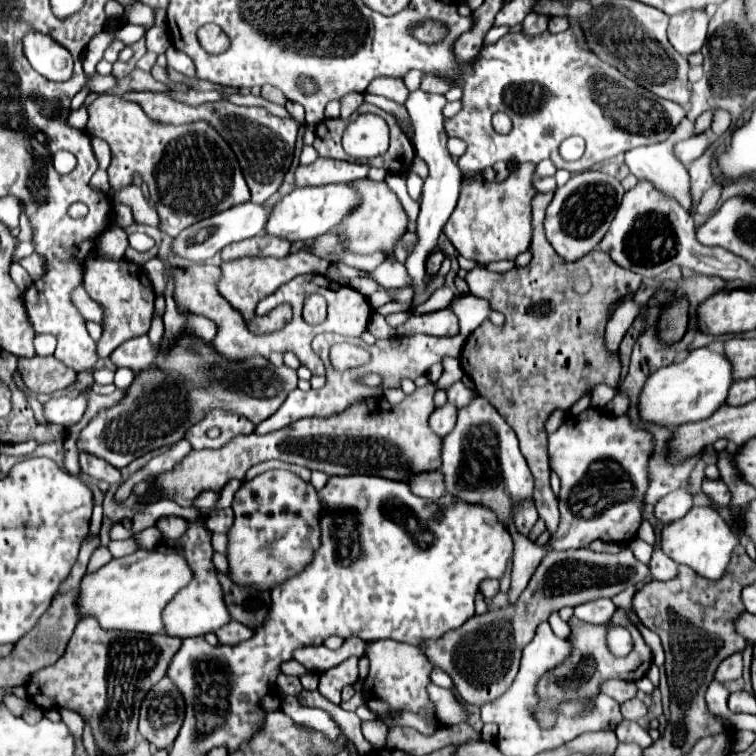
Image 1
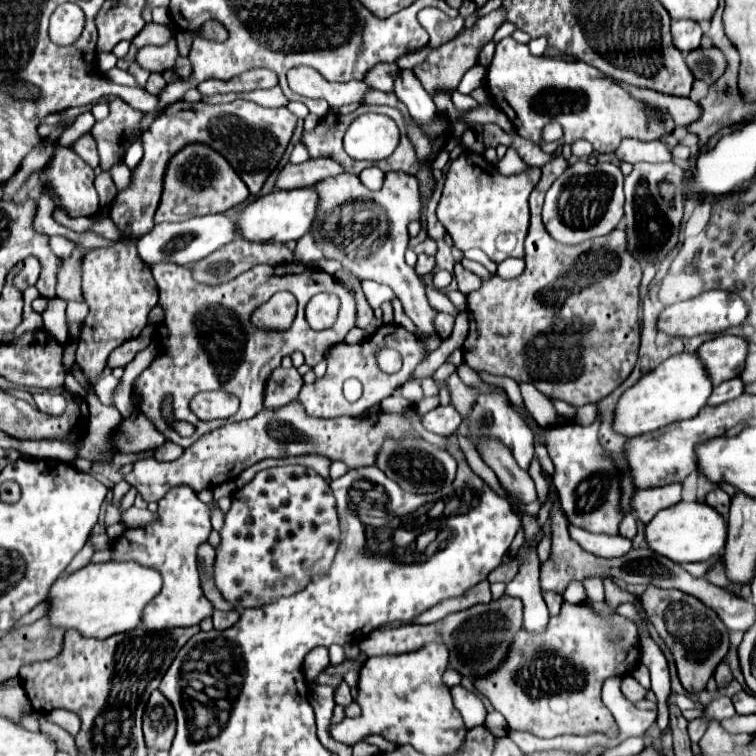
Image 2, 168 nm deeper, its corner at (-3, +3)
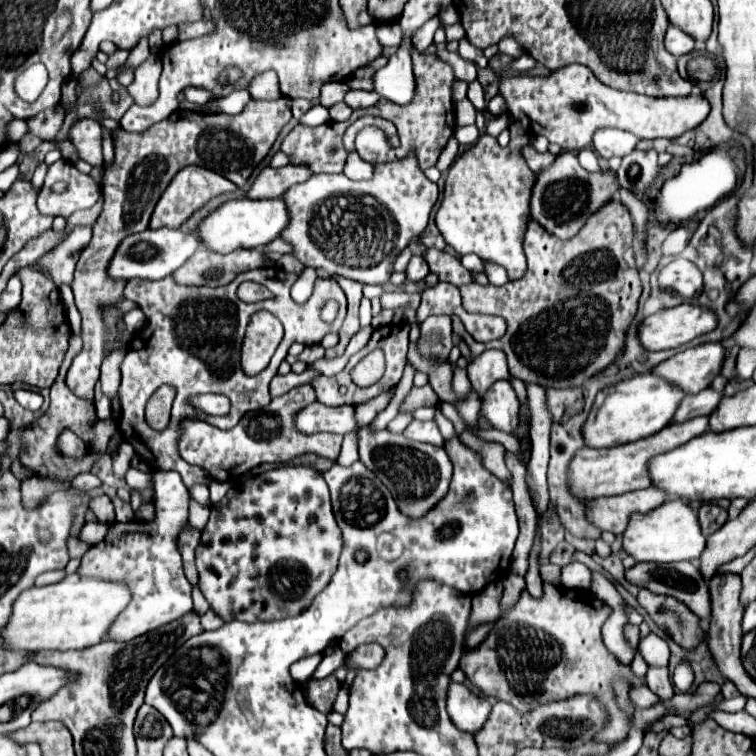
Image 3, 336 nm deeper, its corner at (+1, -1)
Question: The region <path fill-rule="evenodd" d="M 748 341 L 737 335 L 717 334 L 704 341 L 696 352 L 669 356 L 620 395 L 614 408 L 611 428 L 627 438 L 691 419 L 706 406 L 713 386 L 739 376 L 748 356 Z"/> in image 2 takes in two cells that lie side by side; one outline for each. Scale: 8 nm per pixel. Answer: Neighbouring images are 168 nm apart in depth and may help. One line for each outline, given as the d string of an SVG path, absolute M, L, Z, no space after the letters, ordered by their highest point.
M717 334L696 349L696 356L713 386L739 376L748 356L748 341L737 335Z
M695 352L669 356L620 395L614 408L611 428L615 433L630 438L691 419L707 405L712 389L712 382Z

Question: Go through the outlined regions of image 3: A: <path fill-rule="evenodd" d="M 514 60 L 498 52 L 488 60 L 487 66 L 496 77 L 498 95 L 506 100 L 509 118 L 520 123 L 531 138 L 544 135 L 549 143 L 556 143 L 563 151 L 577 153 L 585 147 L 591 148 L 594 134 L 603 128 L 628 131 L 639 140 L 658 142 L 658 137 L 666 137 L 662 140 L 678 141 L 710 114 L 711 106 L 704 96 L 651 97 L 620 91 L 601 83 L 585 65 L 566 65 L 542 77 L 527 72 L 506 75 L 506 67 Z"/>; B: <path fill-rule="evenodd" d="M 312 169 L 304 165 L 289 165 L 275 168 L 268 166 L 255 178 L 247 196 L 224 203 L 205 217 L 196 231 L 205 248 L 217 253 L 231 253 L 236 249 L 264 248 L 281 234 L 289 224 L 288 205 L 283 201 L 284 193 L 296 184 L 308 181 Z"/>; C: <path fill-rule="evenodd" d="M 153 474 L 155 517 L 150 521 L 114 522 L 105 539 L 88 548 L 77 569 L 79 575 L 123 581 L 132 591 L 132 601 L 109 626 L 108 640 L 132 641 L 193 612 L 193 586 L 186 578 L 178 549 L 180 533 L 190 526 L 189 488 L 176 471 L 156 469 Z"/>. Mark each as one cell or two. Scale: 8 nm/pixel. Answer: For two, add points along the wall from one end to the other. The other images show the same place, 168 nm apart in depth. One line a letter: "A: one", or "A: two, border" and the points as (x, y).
A: one
B: two, border (246, 196), (249, 198), (282, 197)
C: one

